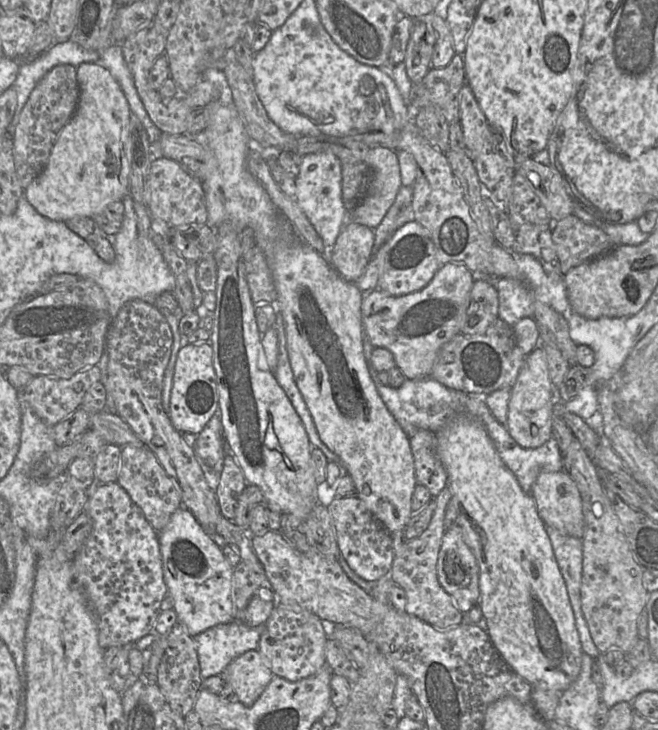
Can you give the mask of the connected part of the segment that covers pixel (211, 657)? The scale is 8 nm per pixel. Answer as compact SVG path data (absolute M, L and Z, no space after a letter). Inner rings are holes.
M232 620L216 625L195 636L201 677L221 675L238 656L258 649L265 624L250 627L241 621Z

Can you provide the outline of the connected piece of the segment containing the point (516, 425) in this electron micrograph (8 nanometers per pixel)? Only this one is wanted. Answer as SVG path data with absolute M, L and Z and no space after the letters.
M537 347L526 356L510 393L506 427L518 445L534 449L552 437L553 408L558 402L558 389L550 381L545 352Z

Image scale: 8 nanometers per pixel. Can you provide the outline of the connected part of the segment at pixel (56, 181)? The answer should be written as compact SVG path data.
M86 62L76 69L80 90L77 108L61 130L45 168L24 191L40 215L61 222L77 216L93 218L105 206L129 194L127 136L131 111L128 102L105 67Z

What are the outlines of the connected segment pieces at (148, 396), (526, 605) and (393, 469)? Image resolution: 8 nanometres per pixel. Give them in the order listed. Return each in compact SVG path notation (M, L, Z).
M133 299L121 307L111 322L105 343L105 347L108 347L108 367L113 381L117 414L130 426L140 441L152 450L167 474L177 482L181 490L182 505L192 512L208 533L216 533L215 525L222 514L215 494L215 485L210 485L207 481L194 448L190 447L181 433L174 428L162 406L163 377L171 355L172 343L170 325L155 305Z
M459 417L451 420L447 425L436 433L437 454L447 472L448 487L452 495L458 499L457 524L463 530L463 538L468 547L472 550L479 567L479 605L483 617L487 622L487 633L490 640L507 665L520 677L531 684L533 689L545 689L563 693L578 677L581 670L582 647L579 634L575 625L575 618L572 606L568 597L565 581L556 561L551 541L546 532L546 525L539 517L535 502L529 493L525 493L519 485L516 477L506 467L499 457L486 430L478 422L467 418Z
M215 99L208 103L205 107L208 111L208 123L205 129L201 133L198 133L195 137L196 141L205 145L211 151L214 158L214 168L211 174L204 181L202 181L205 204L207 209L206 224L210 225L213 228L216 228L222 223L228 223L235 224L236 228L250 227L253 229L256 245L264 253L275 282L277 291L277 299L275 305L277 310L281 312L284 320L286 349L293 371L294 380L313 418L320 439L332 452L339 456L342 462L342 469L344 471L343 473L347 473L352 477L356 486L357 497L359 497L365 503L366 507L373 513L373 515L385 526L385 528L390 533L404 530L408 520L412 515L411 500L412 494L417 484L415 478L414 459L411 452L409 437L406 435L399 423L395 420L393 415L387 409L385 403L383 402L376 389L374 382L372 381L372 378L370 377L366 365L363 352L364 328L362 323L361 311L364 292L362 292L354 282L349 282L345 280L342 276L340 276L327 259L325 259L321 254L319 254L311 246L305 244L300 239L293 224L279 212L264 188L249 172L246 167L246 157L250 148L250 138L247 135L242 122L240 121L235 105L225 106L222 105L222 103L218 99Z

